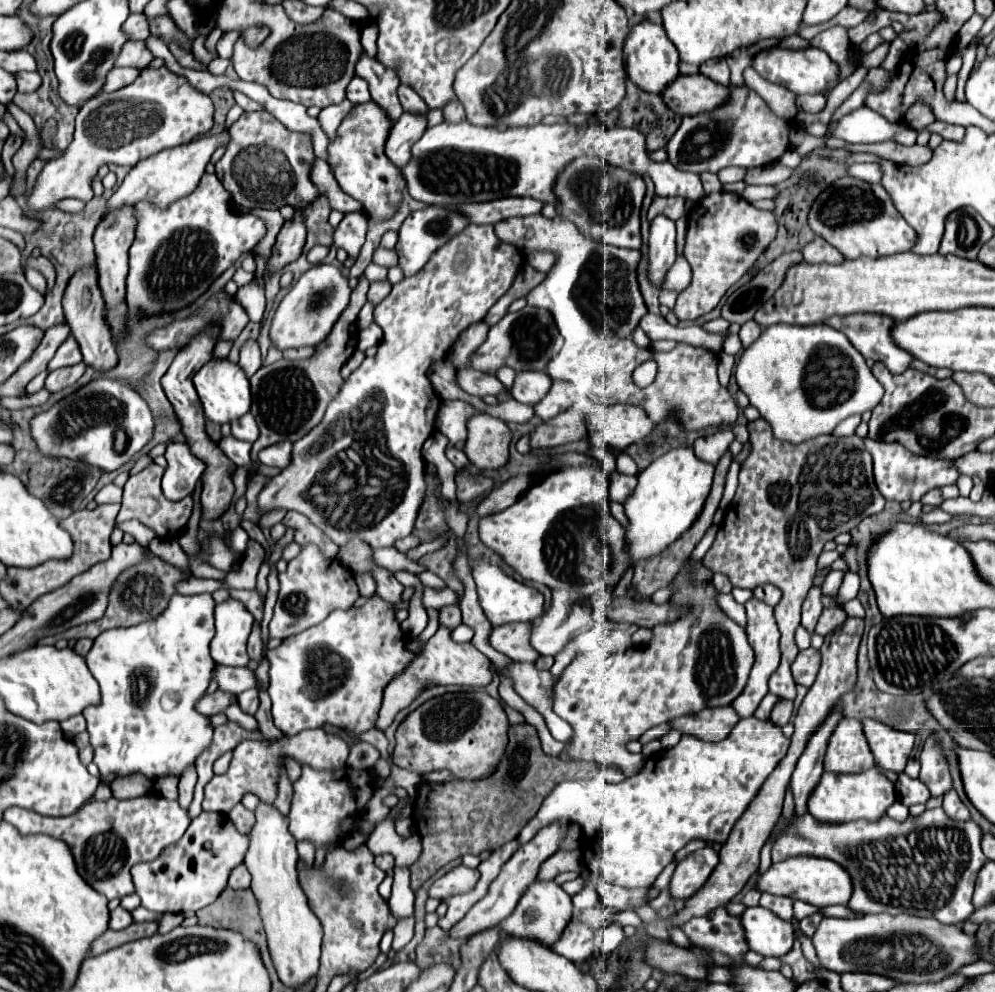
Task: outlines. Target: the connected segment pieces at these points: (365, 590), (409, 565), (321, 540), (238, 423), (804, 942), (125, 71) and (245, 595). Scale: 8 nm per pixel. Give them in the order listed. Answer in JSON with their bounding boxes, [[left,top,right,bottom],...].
[[356,572,376,596],[372,548,426,574],[282,512,338,558],[230,414,260,442],[795,932,821,967],[102,68,140,92],[228,588,264,624]]

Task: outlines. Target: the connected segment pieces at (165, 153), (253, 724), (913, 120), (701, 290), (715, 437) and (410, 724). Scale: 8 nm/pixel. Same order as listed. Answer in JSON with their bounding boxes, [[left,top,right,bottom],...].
[[106,130,230,212],[224,702,258,730],[904,104,936,130],[674,192,776,320],[694,430,734,466],[394,692,508,780]]

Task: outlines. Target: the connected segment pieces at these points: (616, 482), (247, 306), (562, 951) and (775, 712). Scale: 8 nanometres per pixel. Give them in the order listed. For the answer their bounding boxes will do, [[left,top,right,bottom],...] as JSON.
[[610,472,636,504],[234,253,266,322],[552,922,596,964],[772,698,794,726]]

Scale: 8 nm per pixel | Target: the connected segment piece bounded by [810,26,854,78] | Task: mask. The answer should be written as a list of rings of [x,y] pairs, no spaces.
[[[832,26],[824,32],[820,32],[818,36],[814,36],[810,40],[812,46],[824,50],[842,70],[842,78],[846,78],[854,68],[848,64],[848,48],[850,48],[850,40],[848,40],[848,30],[844,26]]]

